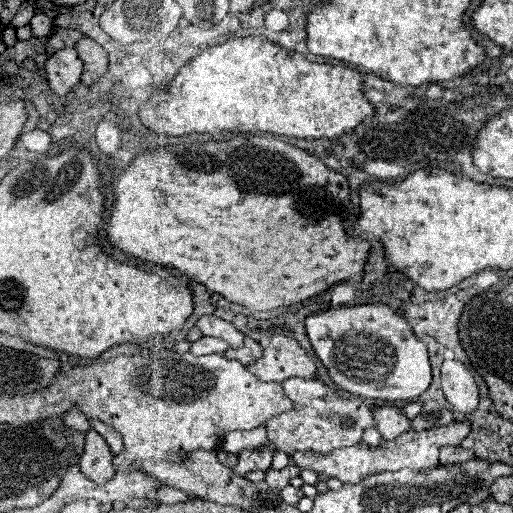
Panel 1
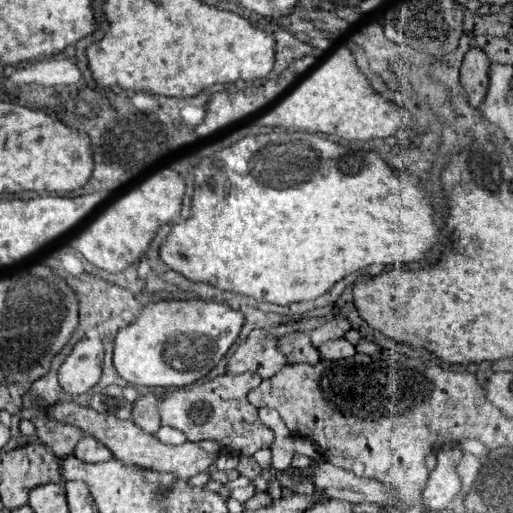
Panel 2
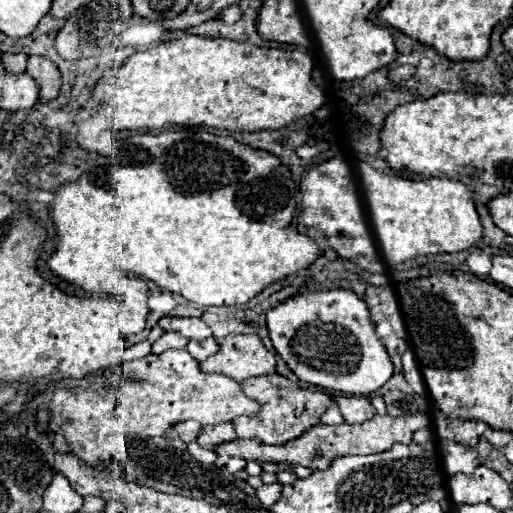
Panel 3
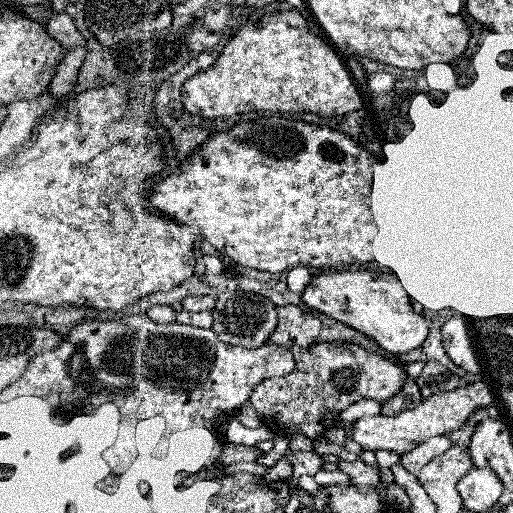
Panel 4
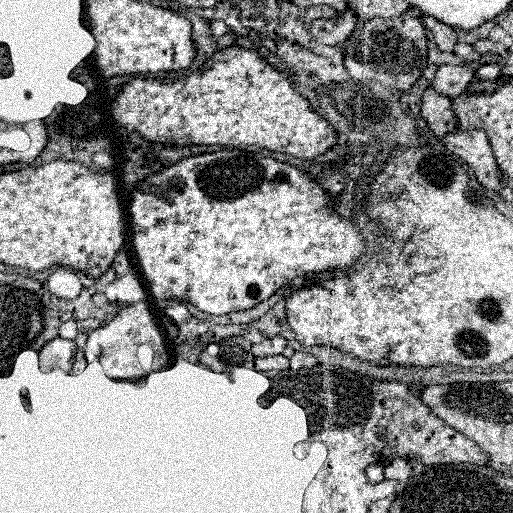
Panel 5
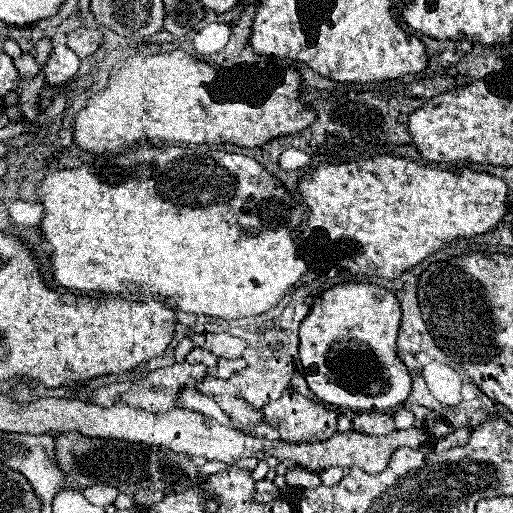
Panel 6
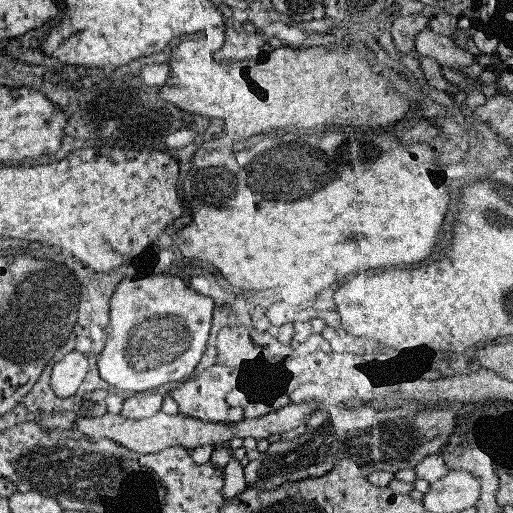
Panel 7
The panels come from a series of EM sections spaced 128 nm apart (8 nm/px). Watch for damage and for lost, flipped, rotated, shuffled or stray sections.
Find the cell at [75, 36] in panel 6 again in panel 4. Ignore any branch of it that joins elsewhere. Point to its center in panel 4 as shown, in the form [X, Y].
[64, 84]

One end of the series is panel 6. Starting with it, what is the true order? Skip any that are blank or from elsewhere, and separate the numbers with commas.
6, 7, 3, 1, 2, 5, 4

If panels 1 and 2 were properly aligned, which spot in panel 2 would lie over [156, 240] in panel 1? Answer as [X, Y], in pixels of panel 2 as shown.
[401, 248]

